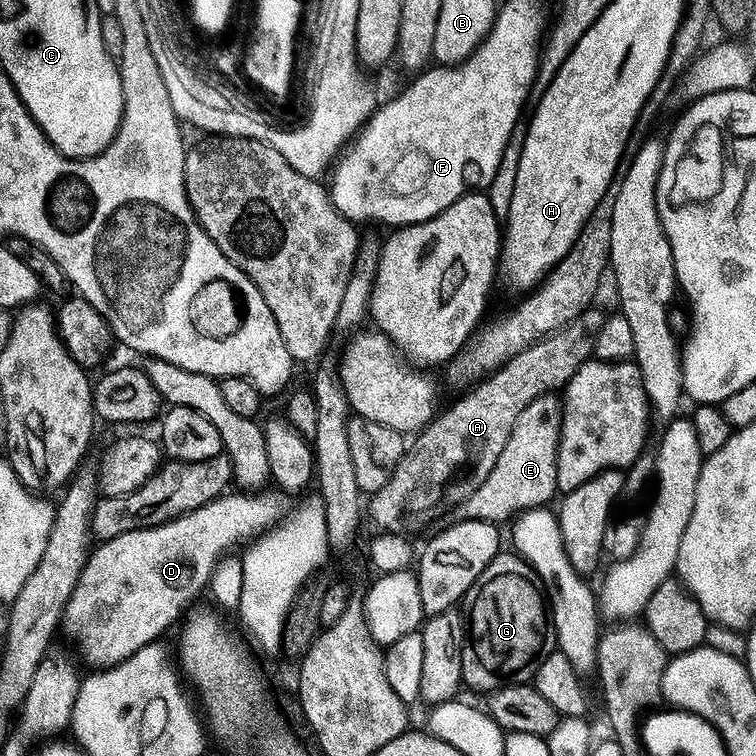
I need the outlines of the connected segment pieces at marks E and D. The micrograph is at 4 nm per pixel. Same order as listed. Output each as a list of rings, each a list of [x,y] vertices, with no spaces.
[[[552,392],[540,395],[522,410],[493,470],[464,501],[462,511],[467,519],[502,524],[518,511],[543,507],[551,503],[552,498],[555,499],[558,492],[557,448],[562,412],[563,403]]]
[[[268,491],[240,494],[244,496],[225,494],[164,524],[130,530],[126,534],[118,534],[118,538],[99,541],[88,553],[88,561],[74,586],[74,594],[70,594],[70,602],[66,602],[62,621],[63,631],[68,631],[76,639],[85,662],[93,664],[91,667],[96,670],[110,668],[130,658],[147,644],[157,643],[160,635],[189,611],[187,608],[199,598],[200,591],[204,592],[209,587],[212,571],[222,556],[236,550],[234,548],[239,544],[244,546],[256,540],[281,522],[285,515],[284,504]]]

